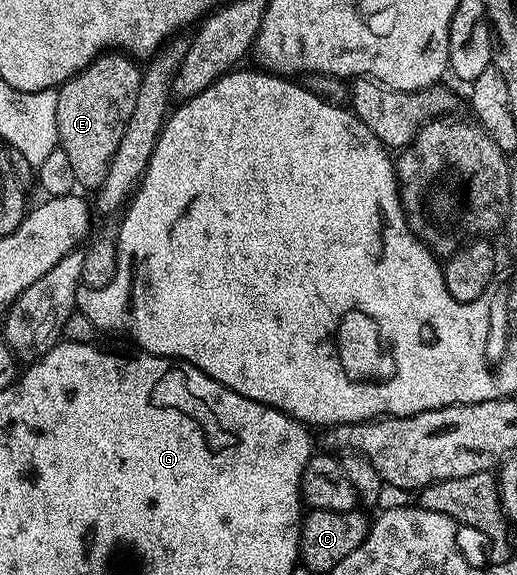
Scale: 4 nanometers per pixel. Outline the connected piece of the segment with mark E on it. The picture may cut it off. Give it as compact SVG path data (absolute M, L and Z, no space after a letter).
M103 54L56 89L59 102L59 110L55 110L57 142L63 154L67 154L71 174L80 187L82 184L92 190L100 189L109 177L141 85L142 69L133 64L136 63L124 55Z

